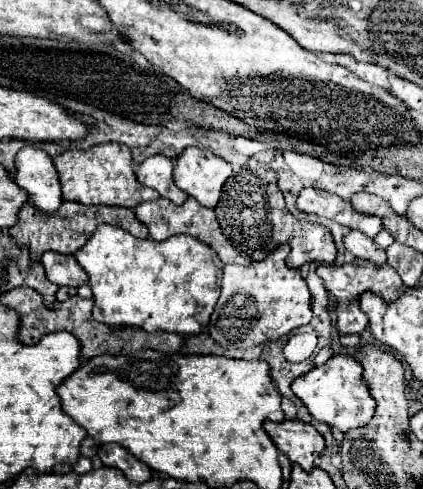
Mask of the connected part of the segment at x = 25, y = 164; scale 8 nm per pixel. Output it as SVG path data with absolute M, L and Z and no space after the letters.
M26 146L16 154L14 164L14 182L28 192L32 204L46 214L56 212L62 204L62 190L52 158L44 150Z

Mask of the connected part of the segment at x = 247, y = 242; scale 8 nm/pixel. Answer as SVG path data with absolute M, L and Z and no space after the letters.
M268 164L244 166L240 174L230 176L216 206L216 216L230 244L252 260L266 258L282 242L288 242L292 248L288 254L288 266L292 268L300 268L310 260L324 260L328 264L336 260L336 246L330 230L316 222L306 224L288 212L276 184L276 172Z

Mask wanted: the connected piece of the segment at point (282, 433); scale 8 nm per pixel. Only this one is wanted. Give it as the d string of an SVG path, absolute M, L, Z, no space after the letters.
M284 420L280 424L266 422L264 430L274 440L276 448L284 452L290 462L300 464L304 472L310 472L314 468L314 460L324 450L324 438L322 434L300 420Z

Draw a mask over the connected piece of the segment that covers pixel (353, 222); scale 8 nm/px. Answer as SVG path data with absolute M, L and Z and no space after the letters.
M304 188L300 192L298 210L306 212L306 214L320 216L320 218L334 220L334 222L338 222L338 224L342 224L346 228L352 228L352 230L360 230L370 238L374 238L382 228L380 218L360 214L360 212L356 212L352 208L352 204L348 200L342 200L336 194L316 190L316 188Z

